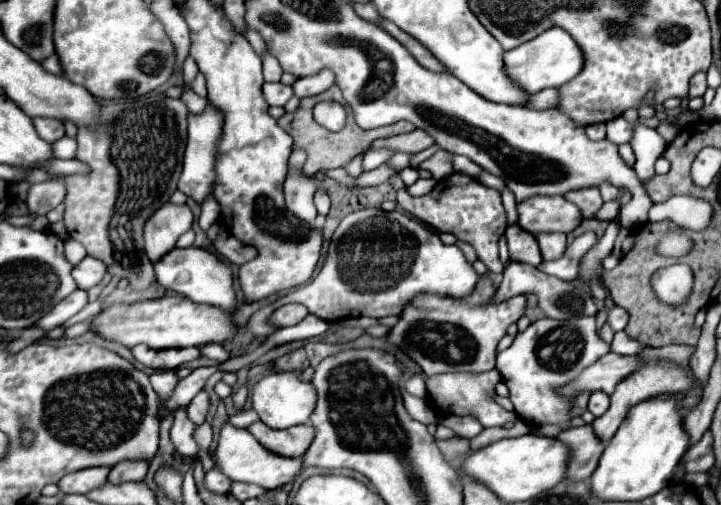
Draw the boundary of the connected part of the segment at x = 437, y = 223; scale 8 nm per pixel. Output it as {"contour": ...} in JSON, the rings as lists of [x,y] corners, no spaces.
{"contour":[[[452,173],[446,179],[438,181],[438,185],[422,197],[410,195],[406,191],[406,187],[398,189],[396,201],[412,217],[424,221],[426,225],[434,227],[436,231],[452,233],[456,239],[470,243],[476,249],[478,259],[488,267],[488,271],[492,271],[492,273],[504,271],[504,267],[498,259],[498,239],[504,234],[507,221],[504,219],[501,194],[496,189],[490,189],[490,187],[478,183],[476,179],[472,179],[466,173]]]}

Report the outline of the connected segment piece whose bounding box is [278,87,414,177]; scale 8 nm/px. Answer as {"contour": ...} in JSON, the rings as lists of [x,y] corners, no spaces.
{"contour":[[[330,87],[328,91],[324,91],[324,93],[316,95],[316,97],[302,99],[302,105],[300,105],[298,111],[286,113],[284,117],[278,119],[278,125],[280,125],[288,135],[292,135],[292,139],[294,139],[294,149],[304,149],[304,151],[308,153],[308,159],[306,159],[306,163],[304,163],[304,175],[308,175],[308,177],[314,175],[314,173],[318,173],[318,171],[328,171],[328,169],[336,169],[336,167],[346,165],[346,163],[348,163],[350,159],[354,159],[356,155],[364,153],[374,139],[392,137],[392,135],[400,135],[400,133],[410,133],[410,131],[414,129],[412,123],[398,121],[398,123],[388,125],[388,127],[378,127],[378,129],[374,129],[374,131],[364,131],[364,129],[360,129],[360,127],[354,123],[352,115],[348,113],[348,121],[346,121],[344,129],[338,131],[338,133],[332,133],[332,131],[320,127],[320,125],[314,121],[314,117],[312,117],[312,109],[314,109],[314,105],[320,103],[320,101],[338,101],[338,103],[344,105],[344,99],[342,99],[342,93],[338,91],[338,87]]]}

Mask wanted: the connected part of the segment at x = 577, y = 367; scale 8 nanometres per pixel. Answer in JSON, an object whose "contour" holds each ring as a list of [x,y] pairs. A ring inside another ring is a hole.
{"contour":[[[544,317],[518,333],[514,343],[498,353],[496,369],[510,389],[510,401],[522,421],[532,427],[556,425],[566,431],[570,429],[574,403],[562,403],[558,389],[572,383],[586,367],[596,363],[608,351],[610,347],[596,335],[594,319],[558,321]]]}

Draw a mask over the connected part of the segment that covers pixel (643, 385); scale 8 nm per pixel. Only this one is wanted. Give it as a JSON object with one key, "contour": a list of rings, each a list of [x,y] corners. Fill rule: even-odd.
{"contour":[[[650,347],[650,349],[644,349],[640,353],[640,357],[644,357],[650,363],[646,365],[646,369],[636,371],[634,375],[630,375],[630,379],[624,379],[616,387],[614,395],[610,395],[610,407],[608,407],[608,411],[602,417],[596,417],[594,423],[592,423],[594,435],[602,443],[608,443],[612,439],[612,435],[618,431],[620,423],[624,421],[628,409],[634,407],[636,403],[648,401],[648,399],[658,397],[658,395],[676,395],[680,391],[690,389],[690,385],[692,385],[692,371],[688,367],[688,357],[692,355],[692,351],[694,351],[694,347],[662,347],[662,349],[652,349]],[[658,359],[664,359],[666,363],[654,363]]]}

